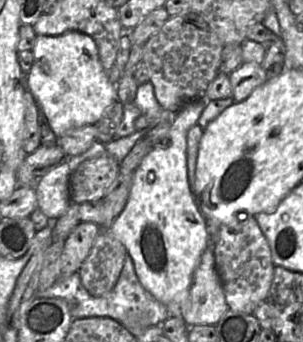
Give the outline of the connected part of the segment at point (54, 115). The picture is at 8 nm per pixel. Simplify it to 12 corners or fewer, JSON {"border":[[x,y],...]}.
{"border":[[37,34],[23,85],[56,137],[117,100],[88,34]]}

